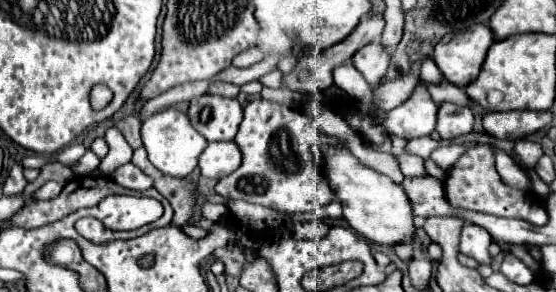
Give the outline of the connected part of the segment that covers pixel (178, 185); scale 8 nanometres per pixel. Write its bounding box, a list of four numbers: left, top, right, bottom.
[133,148,197,226]

